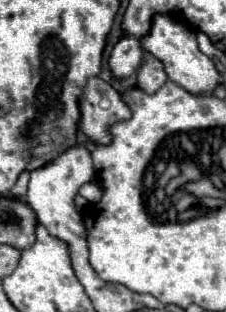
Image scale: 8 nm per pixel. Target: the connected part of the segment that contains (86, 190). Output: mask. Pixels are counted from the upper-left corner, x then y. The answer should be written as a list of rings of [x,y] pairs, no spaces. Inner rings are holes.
[[[91,181],[80,188],[79,194],[89,203],[96,204],[102,197],[102,189]]]

